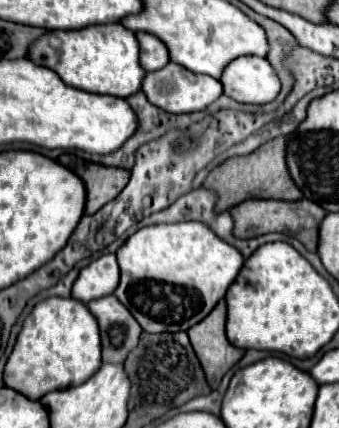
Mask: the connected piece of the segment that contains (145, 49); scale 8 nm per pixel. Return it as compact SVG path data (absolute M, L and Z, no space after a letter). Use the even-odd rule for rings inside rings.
M136 33L136 39L140 43L140 67L144 71L158 71L160 67L164 67L170 57L168 57L168 49L166 45L156 39L150 33Z

